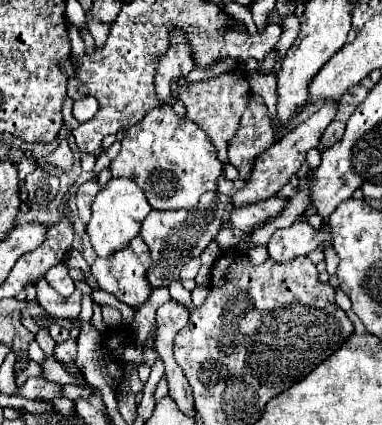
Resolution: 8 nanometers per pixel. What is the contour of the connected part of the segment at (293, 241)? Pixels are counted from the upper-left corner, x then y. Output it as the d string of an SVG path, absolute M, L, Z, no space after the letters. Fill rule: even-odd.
M295 222L289 228L275 230L267 244L269 258L277 264L287 264L297 256L305 256L311 250L317 250L321 246L331 246L331 234L327 228L321 232L315 232L307 222Z

